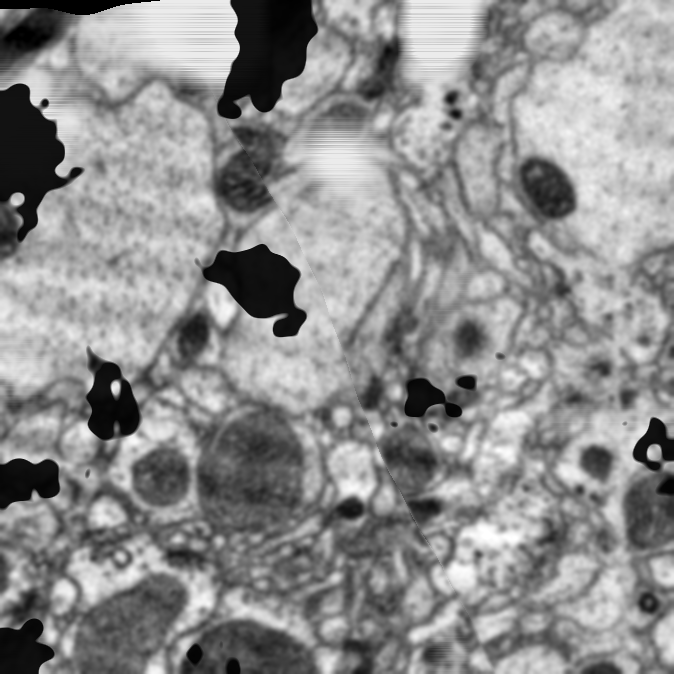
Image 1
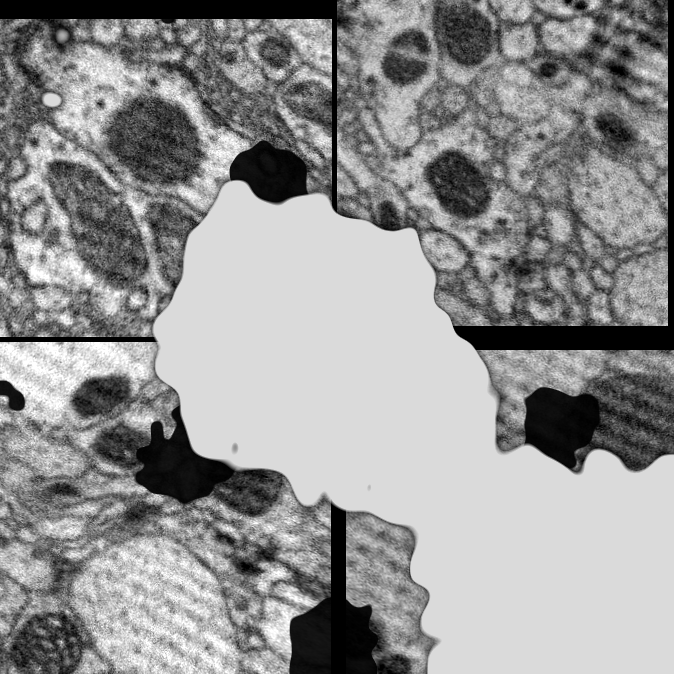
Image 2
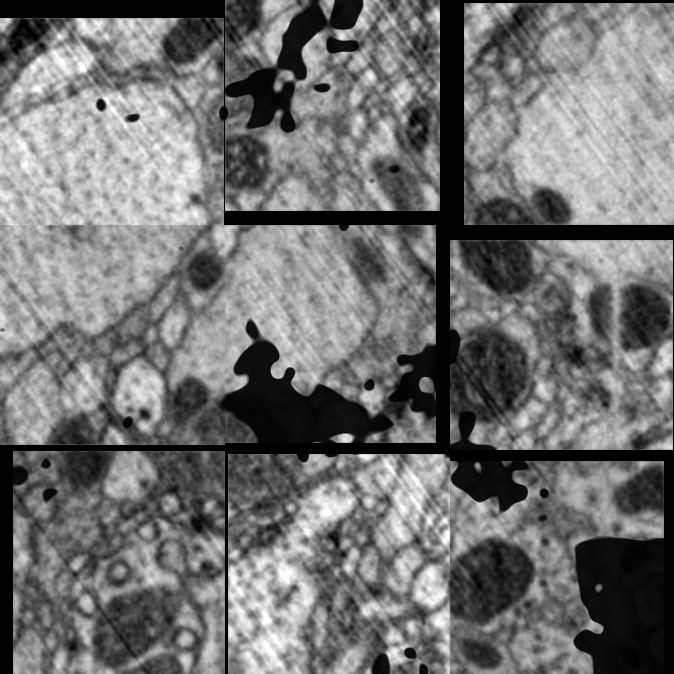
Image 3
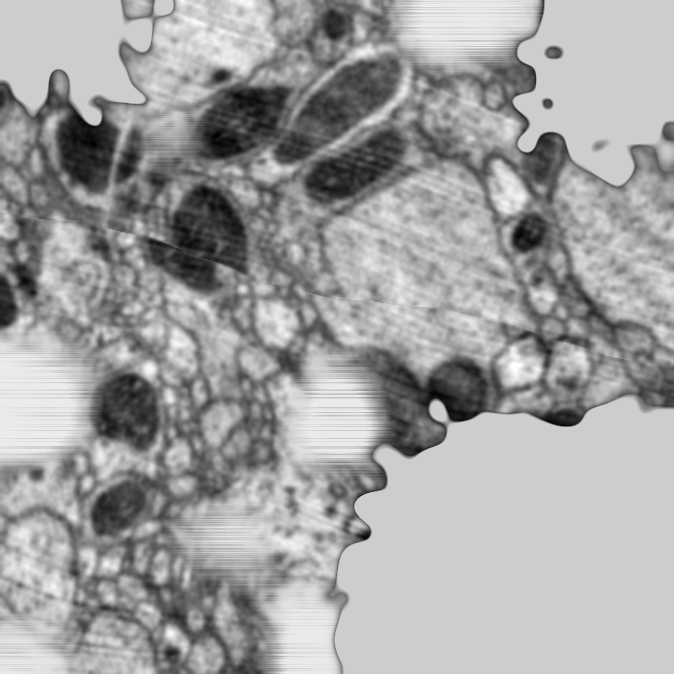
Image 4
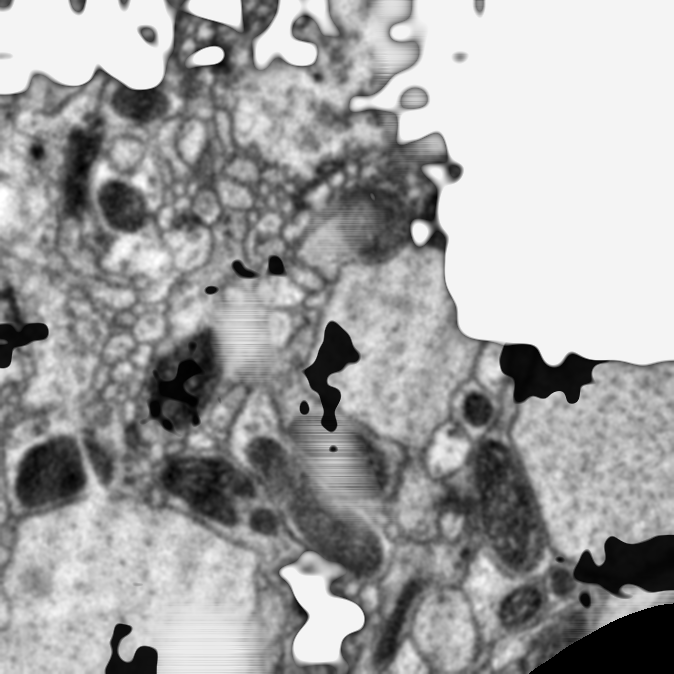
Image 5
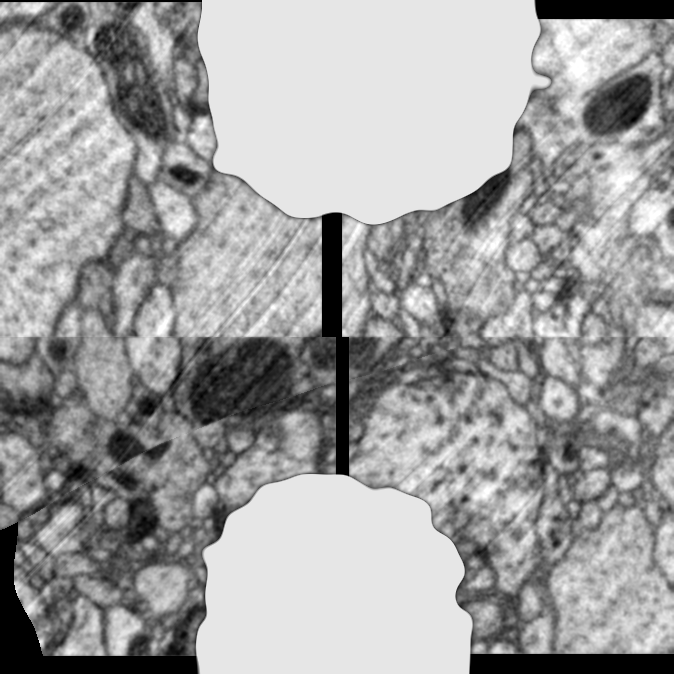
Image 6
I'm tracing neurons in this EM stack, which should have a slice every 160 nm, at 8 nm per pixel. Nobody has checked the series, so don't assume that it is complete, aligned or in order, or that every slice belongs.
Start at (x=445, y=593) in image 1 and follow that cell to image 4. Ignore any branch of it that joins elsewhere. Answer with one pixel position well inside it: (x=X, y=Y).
(x=177, y=457)

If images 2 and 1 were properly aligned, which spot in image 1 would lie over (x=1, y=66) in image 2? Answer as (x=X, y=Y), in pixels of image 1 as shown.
(x=284, y=523)

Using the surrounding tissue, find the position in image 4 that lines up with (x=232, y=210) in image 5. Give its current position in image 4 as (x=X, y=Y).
(x=224, y=387)

